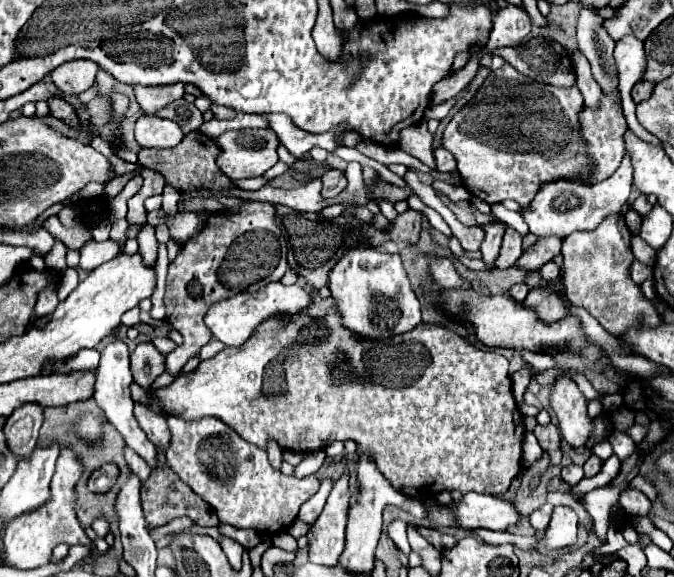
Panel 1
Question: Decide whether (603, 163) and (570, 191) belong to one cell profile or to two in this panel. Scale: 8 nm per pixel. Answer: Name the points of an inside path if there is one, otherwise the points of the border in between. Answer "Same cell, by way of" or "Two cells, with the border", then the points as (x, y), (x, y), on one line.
Two cells, with the border (567, 180), (589, 185), (603, 182), (620, 167), (625, 155)

